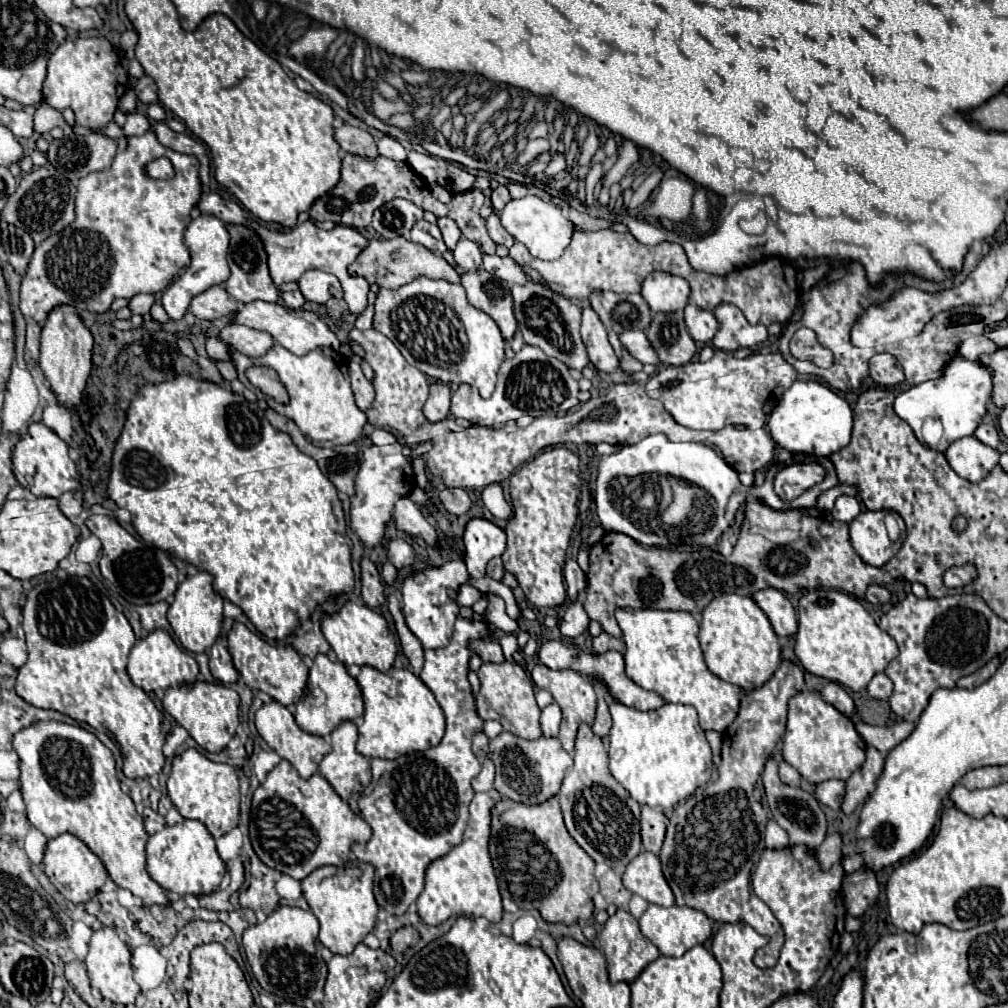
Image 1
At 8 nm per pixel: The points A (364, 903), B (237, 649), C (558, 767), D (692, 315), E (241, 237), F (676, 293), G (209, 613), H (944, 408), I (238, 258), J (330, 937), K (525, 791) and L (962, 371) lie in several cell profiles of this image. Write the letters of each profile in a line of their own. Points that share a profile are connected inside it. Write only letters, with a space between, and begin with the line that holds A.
A J
B
C K
D
E I
F
G
H L

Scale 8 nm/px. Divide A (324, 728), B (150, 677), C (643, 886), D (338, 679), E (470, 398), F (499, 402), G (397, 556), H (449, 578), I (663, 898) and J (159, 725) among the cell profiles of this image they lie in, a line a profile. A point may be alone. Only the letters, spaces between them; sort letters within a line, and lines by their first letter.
A D
B
C I
E F
G
H
J

